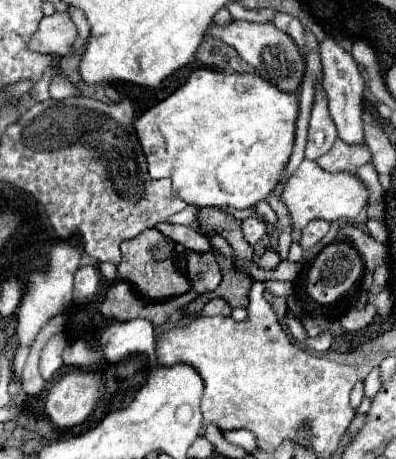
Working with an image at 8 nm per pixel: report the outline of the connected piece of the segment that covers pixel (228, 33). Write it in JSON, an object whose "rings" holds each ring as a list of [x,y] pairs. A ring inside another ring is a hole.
{"rings":[[[231,20],[225,26],[213,22],[205,30],[205,36],[211,36],[215,40],[221,40],[221,42],[233,46],[239,52],[239,56],[255,68],[255,72],[259,72],[265,80],[275,84],[279,90],[283,90],[283,92],[299,90],[303,74],[305,74],[305,62],[299,54],[299,48],[295,48],[295,44],[293,44],[293,38],[287,38],[287,34],[279,32],[275,26],[271,26],[271,22],[255,24],[255,22],[245,22],[245,20]]]}

